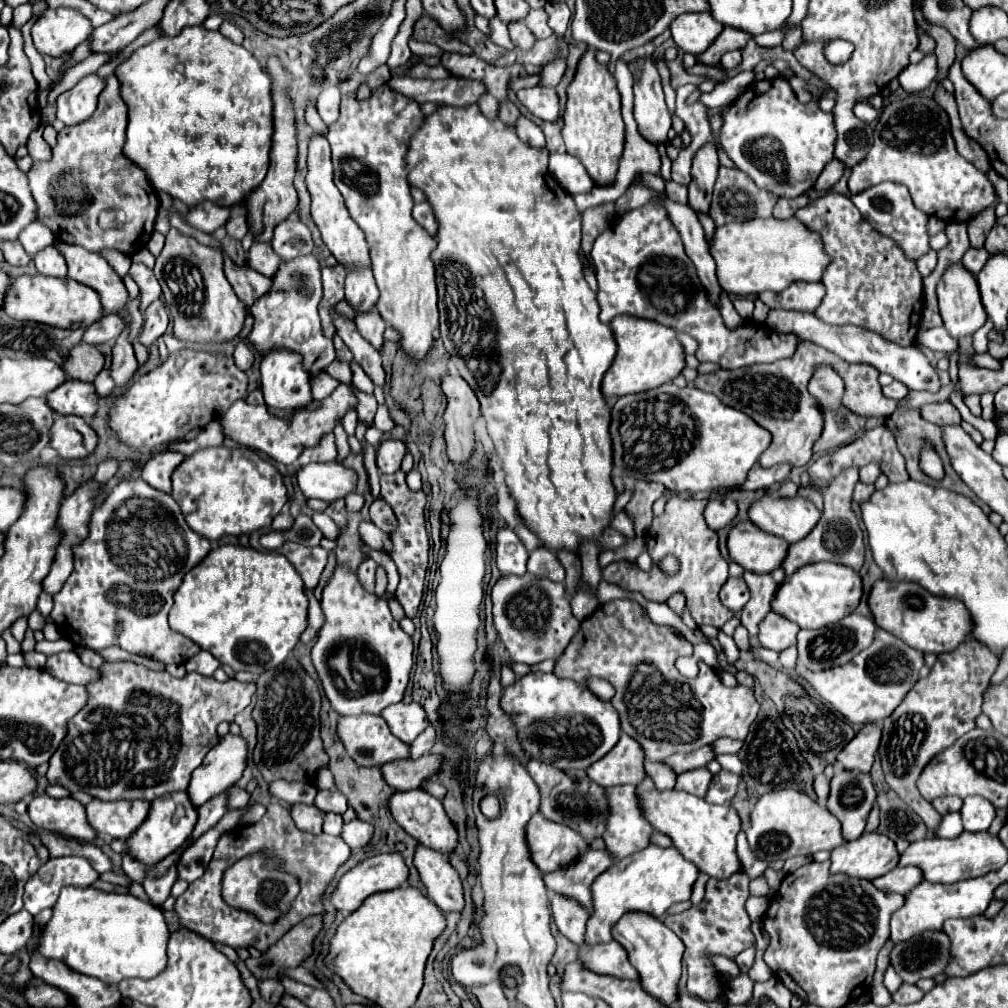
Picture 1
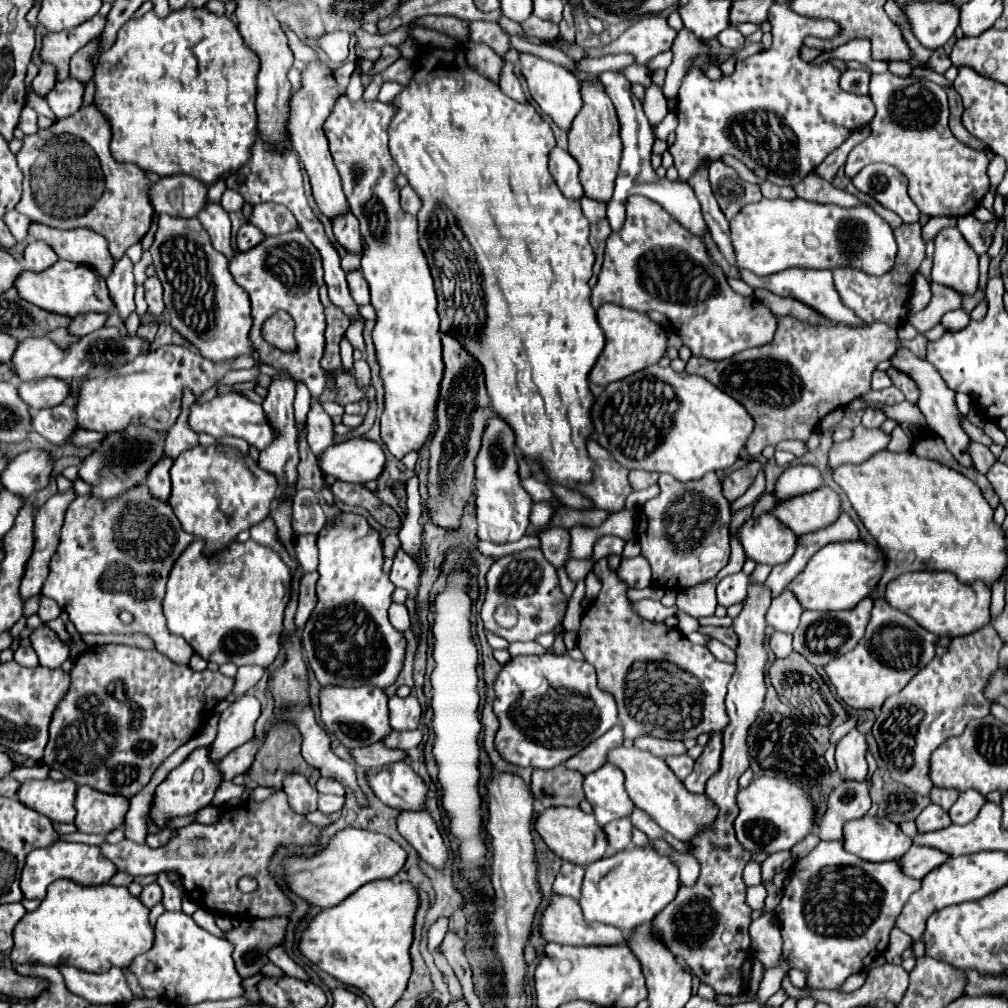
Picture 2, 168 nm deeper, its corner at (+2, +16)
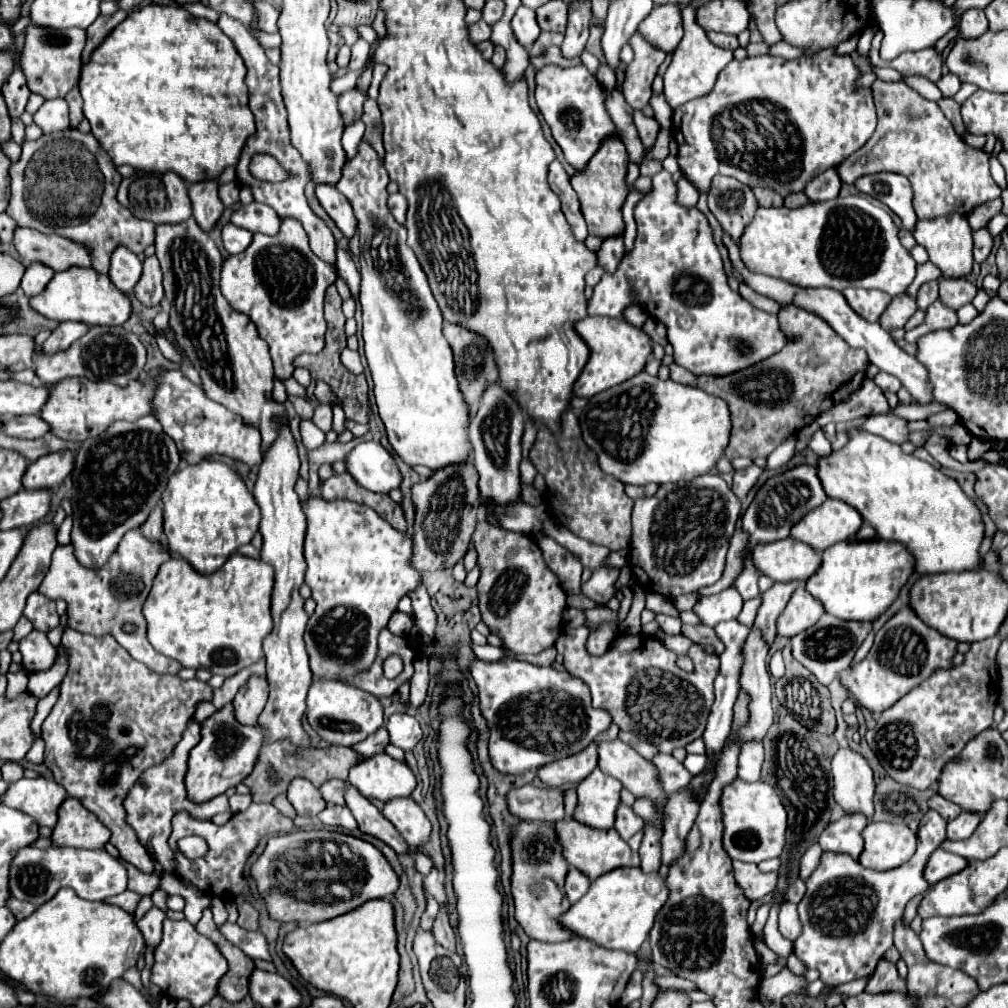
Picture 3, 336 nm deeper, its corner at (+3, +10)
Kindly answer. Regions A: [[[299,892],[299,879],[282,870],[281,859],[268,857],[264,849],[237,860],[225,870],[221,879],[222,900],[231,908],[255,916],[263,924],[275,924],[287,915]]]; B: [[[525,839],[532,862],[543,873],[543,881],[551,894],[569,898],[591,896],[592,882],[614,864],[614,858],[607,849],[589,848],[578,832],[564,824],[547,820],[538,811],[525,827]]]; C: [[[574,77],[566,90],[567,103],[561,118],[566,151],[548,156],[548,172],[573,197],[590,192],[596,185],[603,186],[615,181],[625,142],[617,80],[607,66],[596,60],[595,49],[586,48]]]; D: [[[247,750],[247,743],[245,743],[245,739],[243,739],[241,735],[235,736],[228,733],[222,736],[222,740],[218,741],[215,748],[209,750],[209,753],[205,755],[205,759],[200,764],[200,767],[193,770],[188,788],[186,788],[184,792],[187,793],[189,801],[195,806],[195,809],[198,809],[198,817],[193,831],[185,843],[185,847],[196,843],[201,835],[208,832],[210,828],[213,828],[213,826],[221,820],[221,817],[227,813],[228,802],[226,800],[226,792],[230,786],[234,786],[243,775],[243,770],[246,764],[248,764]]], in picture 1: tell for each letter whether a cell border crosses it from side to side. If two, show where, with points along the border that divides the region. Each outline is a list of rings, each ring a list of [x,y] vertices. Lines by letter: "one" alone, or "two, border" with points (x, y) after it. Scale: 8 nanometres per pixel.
A: one
B: two, border (588, 849), (584, 850), (567, 866), (561, 866), (556, 870), (543, 874)
C: two, border (565, 151), (580, 161), (595, 185)
D: two, border (225, 793), (222, 792), (219, 795), (214, 795), (197, 808)

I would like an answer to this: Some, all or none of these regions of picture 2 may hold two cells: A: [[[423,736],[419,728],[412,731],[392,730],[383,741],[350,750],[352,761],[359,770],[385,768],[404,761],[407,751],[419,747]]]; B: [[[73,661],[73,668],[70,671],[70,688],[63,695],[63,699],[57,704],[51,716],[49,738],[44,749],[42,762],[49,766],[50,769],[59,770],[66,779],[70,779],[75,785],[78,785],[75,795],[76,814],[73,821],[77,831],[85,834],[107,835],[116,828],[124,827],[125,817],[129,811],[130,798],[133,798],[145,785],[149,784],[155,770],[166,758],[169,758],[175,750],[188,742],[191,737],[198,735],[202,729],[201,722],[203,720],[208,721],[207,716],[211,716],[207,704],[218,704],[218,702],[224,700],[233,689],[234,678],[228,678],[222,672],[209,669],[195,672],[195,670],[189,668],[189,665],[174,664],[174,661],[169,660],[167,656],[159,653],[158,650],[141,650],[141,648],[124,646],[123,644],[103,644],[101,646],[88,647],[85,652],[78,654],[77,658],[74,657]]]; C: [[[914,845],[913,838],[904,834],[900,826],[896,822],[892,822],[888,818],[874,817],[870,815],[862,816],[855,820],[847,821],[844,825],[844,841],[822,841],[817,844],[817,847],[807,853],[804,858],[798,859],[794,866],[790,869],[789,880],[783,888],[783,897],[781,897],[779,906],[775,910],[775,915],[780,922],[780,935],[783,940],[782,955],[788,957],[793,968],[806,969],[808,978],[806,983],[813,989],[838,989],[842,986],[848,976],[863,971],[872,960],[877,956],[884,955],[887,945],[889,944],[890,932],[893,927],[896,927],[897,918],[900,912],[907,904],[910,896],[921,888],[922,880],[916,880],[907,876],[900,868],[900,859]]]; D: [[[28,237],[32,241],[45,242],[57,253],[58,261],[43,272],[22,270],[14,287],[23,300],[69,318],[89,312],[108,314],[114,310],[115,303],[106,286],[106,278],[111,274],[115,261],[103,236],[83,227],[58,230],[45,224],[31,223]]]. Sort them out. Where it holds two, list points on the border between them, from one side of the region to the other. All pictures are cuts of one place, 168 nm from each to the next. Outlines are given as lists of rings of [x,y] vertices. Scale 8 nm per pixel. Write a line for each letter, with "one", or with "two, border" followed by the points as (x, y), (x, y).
A: two, border (381, 742), (388, 747), (401, 749), (405, 753)
B: two, border (78, 786), (86, 784), (104, 793), (122, 795), (129, 799)
C: two, border (844, 841), (843, 846), (848, 851), (867, 861), (880, 862), (890, 859), (897, 861)
D: two, border (58, 259), (67, 259), (90, 266), (105, 278)

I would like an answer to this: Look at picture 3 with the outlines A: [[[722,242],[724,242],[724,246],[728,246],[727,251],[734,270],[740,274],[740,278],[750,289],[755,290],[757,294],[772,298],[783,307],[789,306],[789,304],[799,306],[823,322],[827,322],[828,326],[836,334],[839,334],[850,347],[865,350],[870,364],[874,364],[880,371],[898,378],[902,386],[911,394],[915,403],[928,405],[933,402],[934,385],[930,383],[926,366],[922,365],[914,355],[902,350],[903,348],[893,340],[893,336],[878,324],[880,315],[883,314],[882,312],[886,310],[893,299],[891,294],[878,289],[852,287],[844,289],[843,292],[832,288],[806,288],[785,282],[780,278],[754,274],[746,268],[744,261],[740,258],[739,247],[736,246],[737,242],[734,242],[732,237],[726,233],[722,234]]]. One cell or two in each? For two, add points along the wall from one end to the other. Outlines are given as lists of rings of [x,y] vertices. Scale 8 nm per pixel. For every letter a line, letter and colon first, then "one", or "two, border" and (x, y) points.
A: two, border (842, 292), (841, 294), (845, 301), (857, 313), (868, 321), (877, 323)

